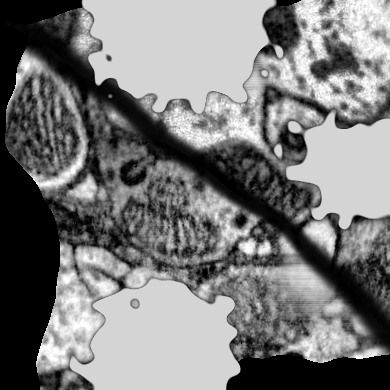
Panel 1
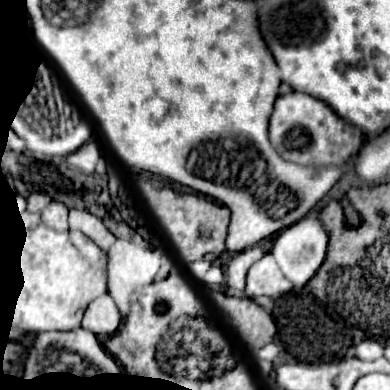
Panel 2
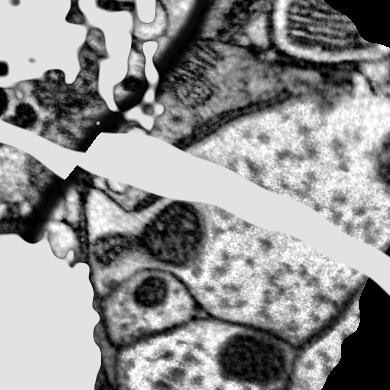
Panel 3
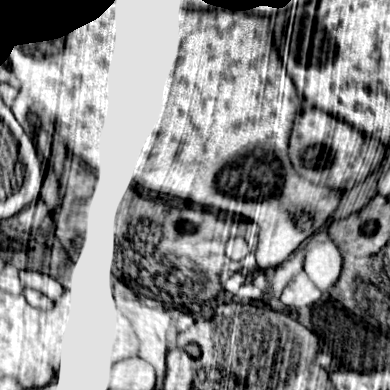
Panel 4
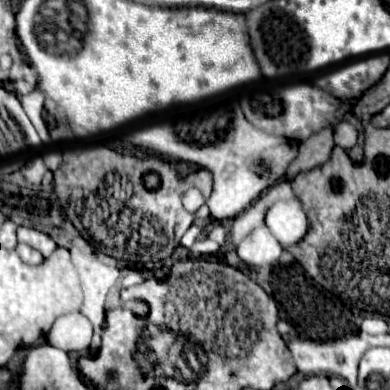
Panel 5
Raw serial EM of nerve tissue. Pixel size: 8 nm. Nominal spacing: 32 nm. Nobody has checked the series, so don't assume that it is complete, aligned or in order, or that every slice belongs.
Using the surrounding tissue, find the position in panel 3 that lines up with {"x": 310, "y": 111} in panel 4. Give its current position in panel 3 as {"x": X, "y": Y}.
{"x": 191, "y": 314}

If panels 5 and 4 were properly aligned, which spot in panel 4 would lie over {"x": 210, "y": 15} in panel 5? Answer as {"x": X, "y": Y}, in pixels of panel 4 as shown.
{"x": 237, "y": 17}

